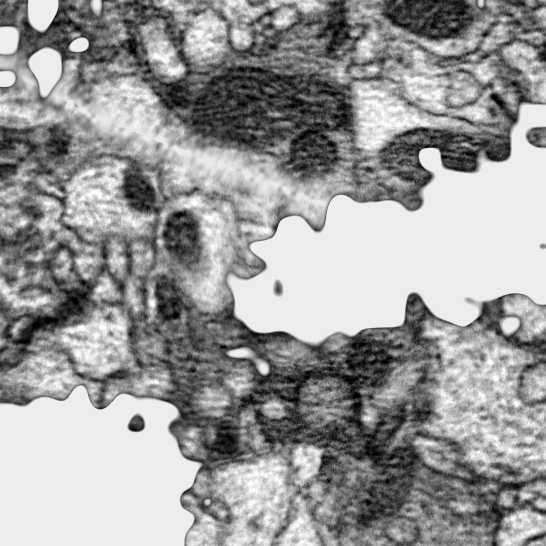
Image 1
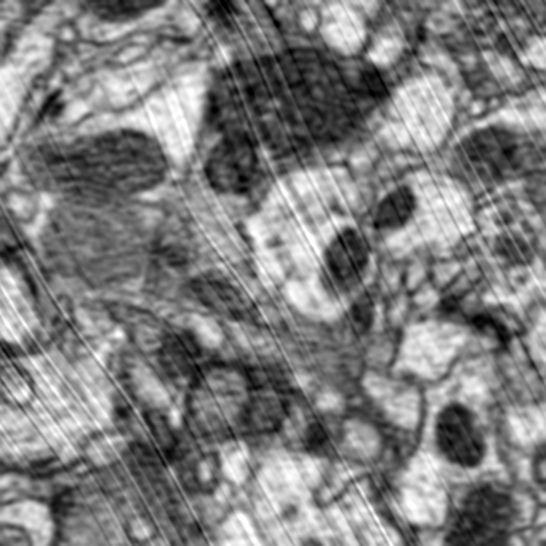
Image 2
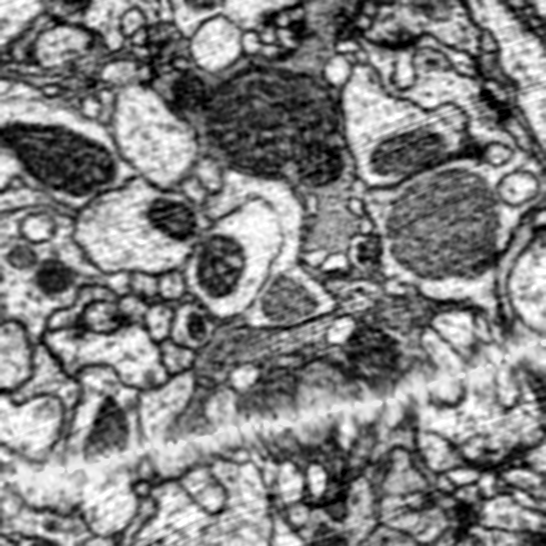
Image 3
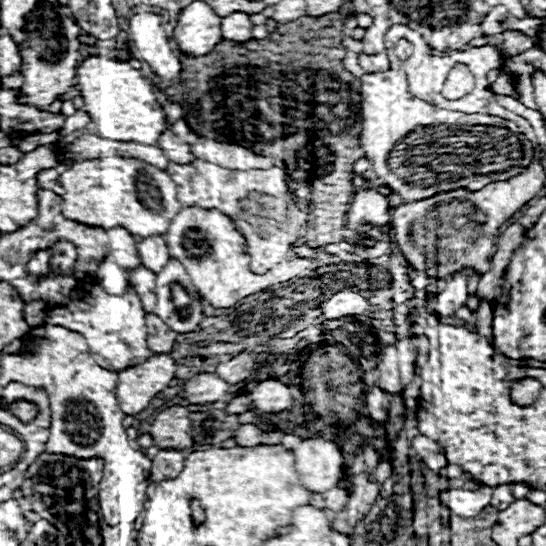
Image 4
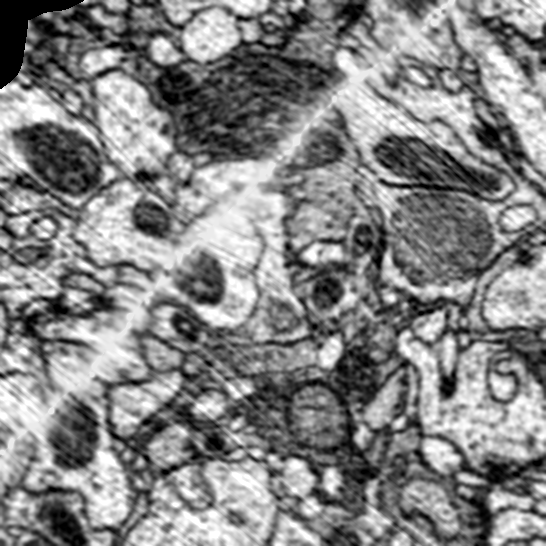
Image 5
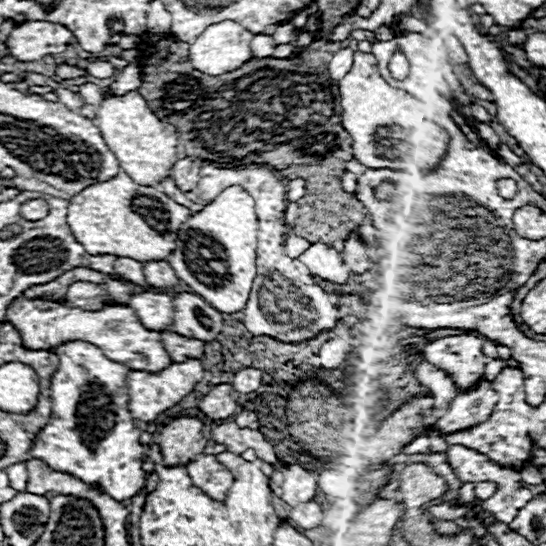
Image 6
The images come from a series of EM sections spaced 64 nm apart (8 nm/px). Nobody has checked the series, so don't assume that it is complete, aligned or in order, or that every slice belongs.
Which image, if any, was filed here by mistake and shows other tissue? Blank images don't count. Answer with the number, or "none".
none

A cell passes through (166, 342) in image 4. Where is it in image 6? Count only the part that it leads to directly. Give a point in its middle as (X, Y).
(180, 349)

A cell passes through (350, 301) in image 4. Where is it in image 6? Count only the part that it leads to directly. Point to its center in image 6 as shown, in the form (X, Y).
(332, 354)

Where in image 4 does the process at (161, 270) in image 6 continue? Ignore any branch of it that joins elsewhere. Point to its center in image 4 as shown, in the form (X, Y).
(152, 254)

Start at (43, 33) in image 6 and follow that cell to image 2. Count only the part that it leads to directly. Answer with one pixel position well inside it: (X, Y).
(540, 53)

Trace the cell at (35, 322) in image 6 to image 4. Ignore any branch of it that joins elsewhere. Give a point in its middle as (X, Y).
(114, 331)

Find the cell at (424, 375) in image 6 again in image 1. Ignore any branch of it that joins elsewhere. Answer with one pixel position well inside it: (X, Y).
(473, 400)

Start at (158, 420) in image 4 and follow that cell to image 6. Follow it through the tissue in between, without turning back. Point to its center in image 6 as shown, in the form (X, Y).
(181, 440)

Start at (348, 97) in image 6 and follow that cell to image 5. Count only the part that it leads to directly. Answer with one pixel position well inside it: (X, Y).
(369, 116)

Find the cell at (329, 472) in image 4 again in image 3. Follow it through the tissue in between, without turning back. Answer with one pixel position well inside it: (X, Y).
(291, 485)

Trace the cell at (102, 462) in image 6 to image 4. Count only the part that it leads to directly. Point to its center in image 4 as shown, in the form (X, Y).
(87, 420)

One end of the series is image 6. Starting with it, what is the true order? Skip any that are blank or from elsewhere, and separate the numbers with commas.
6, 3, 5, 2, 1, 4

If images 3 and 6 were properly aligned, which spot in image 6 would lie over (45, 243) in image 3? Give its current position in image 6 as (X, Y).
(39, 222)

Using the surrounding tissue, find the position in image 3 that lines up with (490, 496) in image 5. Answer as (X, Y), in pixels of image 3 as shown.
(478, 488)

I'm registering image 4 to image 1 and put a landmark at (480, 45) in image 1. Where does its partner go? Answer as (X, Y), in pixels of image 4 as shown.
(474, 35)

